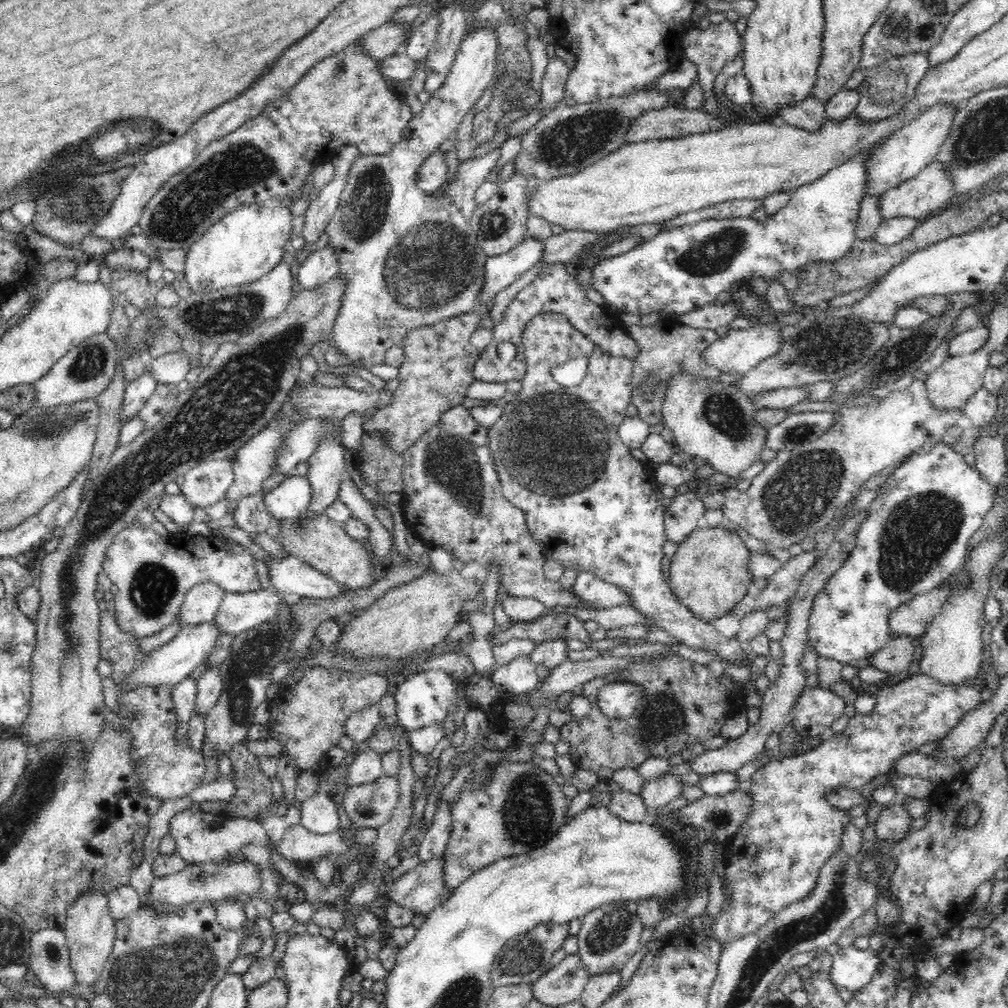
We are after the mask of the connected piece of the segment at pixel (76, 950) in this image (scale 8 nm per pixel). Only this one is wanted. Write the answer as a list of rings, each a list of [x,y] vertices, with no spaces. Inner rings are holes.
[[[87,891],[69,907],[65,930],[63,931],[70,952],[70,967],[76,977],[78,989],[95,985],[103,968],[113,952],[116,939],[116,926],[111,916],[108,896],[102,891]]]

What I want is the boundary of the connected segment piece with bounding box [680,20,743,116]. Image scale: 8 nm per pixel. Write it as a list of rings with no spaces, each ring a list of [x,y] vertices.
[[[726,20],[721,24],[710,25],[705,29],[698,29],[694,26],[682,36],[680,43],[682,43],[682,51],[684,51],[685,57],[694,62],[698,68],[698,81],[700,81],[700,87],[704,89],[704,94],[707,98],[705,105],[701,106],[700,109],[719,116],[720,102],[718,102],[714,93],[715,78],[724,68],[724,65],[736,58],[736,55],[743,50],[743,40],[736,31],[735,24],[730,22],[730,20]]]

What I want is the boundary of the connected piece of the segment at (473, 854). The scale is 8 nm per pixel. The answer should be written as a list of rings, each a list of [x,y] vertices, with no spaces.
[[[532,761],[494,763],[492,771],[494,774],[490,782],[482,788],[471,781],[473,773],[470,774],[470,780],[460,789],[459,800],[456,803],[448,802],[452,811],[452,832],[442,857],[444,857],[444,883],[451,892],[454,892],[454,889],[469,876],[493,862],[526,854],[544,846],[567,822],[568,802],[561,786],[554,781],[551,774],[538,768]]]

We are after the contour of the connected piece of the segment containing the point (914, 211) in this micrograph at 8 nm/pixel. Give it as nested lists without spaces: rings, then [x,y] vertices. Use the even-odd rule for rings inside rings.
[[[934,160],[915,177],[889,188],[880,195],[881,216],[883,220],[908,217],[922,221],[943,210],[953,196],[956,196],[956,191],[950,175],[944,171],[942,163]]]

